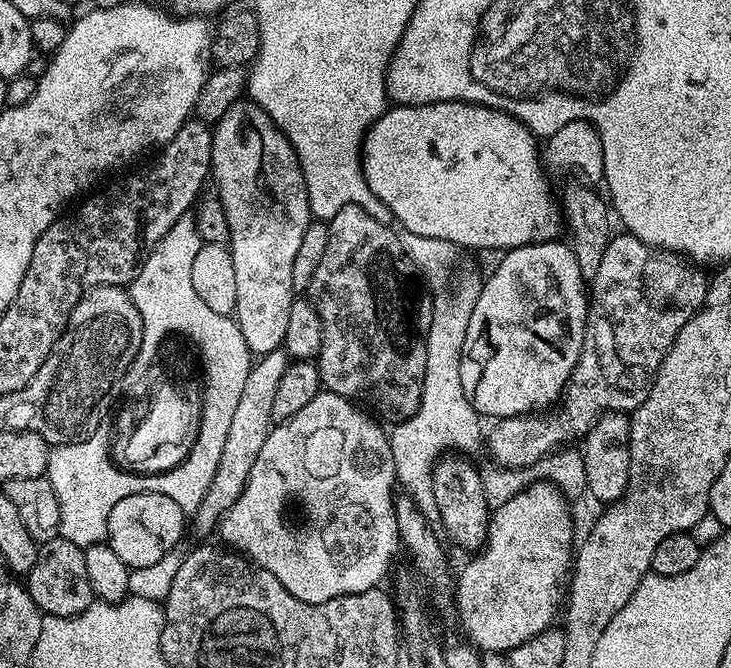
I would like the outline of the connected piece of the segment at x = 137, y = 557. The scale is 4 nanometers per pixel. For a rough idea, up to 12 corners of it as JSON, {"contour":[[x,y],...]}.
{"contour":[[130,494],[106,542],[129,570],[152,568],[183,538],[174,498]]}

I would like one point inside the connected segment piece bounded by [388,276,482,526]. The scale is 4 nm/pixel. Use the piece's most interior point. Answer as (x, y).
(444, 421)

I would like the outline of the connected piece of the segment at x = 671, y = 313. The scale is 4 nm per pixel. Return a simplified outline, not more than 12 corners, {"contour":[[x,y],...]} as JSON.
{"contour":[[613,235],[582,354],[547,414],[505,416],[486,452],[521,468],[635,412],[710,276]]}

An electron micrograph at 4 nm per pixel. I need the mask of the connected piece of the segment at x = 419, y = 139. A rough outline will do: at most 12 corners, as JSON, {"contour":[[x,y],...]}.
{"contour":[[405,104],[364,133],[395,223],[547,244],[562,208],[509,112]]}

